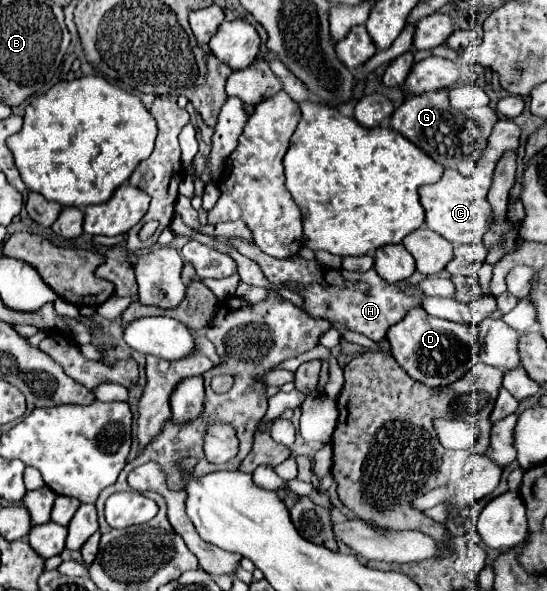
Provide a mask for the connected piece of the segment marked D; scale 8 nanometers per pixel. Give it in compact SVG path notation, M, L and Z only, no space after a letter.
M422 307L410 309L402 321L392 325L386 335L390 343L390 353L396 363L416 381L428 387L444 387L464 377L472 365L478 361L478 333L470 325L446 321L428 315Z

